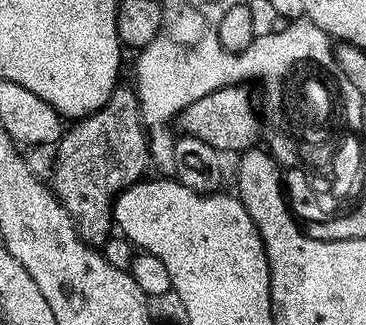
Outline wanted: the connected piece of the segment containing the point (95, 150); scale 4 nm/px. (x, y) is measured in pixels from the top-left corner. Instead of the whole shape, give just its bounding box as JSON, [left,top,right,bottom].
[50,96,151,246]

